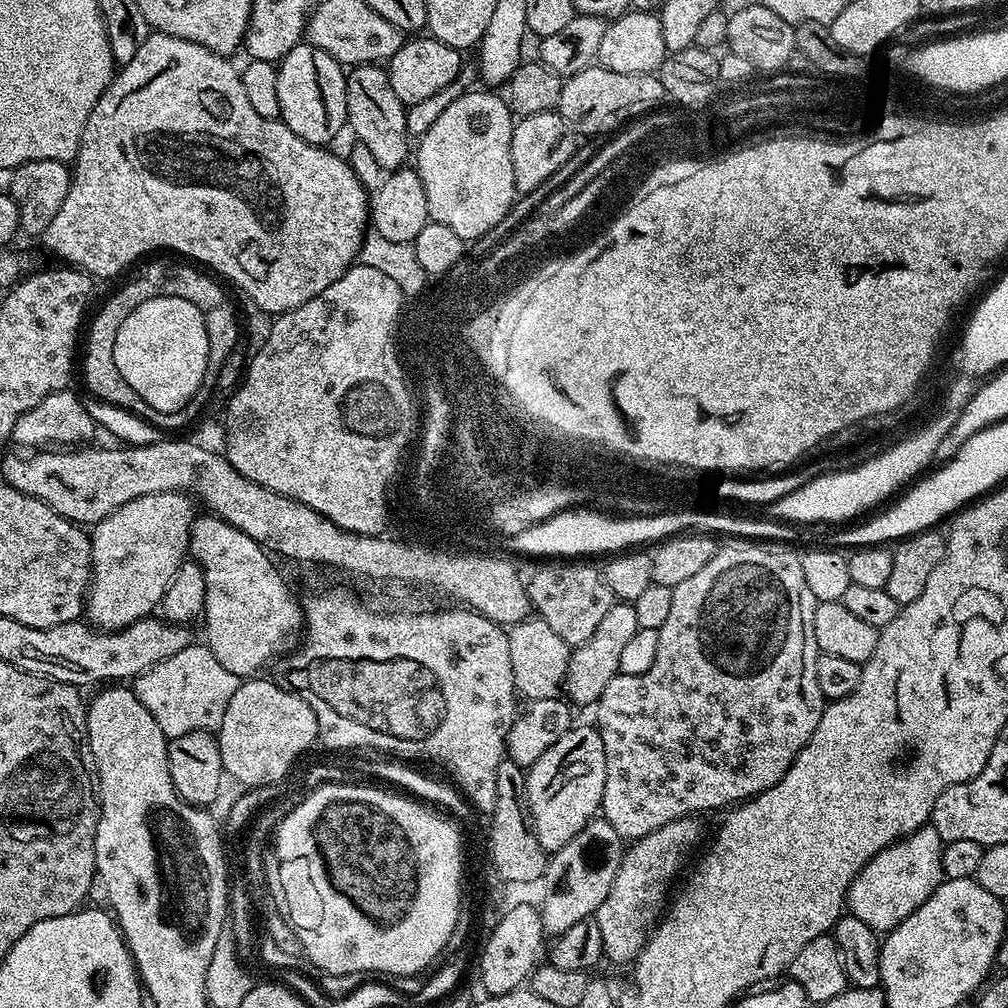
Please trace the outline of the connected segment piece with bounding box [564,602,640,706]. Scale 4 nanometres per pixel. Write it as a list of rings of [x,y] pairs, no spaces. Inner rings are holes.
[[[616,602],[610,610],[606,610],[606,618],[602,618],[598,630],[594,630],[592,637],[586,643],[572,648],[564,688],[567,699],[573,705],[595,705],[600,699],[602,690],[606,690],[606,685],[610,683],[610,678],[614,678],[619,673],[618,657],[622,654],[622,649],[630,642],[631,636],[639,629],[638,617],[634,615],[631,603]]]

